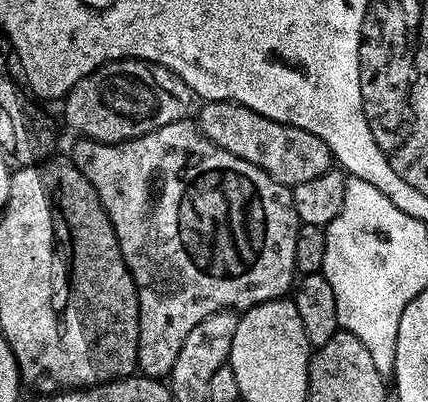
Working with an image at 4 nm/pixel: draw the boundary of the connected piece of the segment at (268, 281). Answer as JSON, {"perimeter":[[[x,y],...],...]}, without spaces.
{"perimeter":[[[183,119],[176,123],[168,123],[156,131],[148,131],[139,137],[127,141],[107,143],[78,139],[72,154],[74,166],[78,168],[92,183],[112,227],[116,231],[116,239],[120,243],[120,251],[124,255],[124,263],[138,288],[138,369],[141,376],[155,379],[169,378],[172,363],[176,363],[176,355],[180,355],[180,346],[188,339],[192,327],[200,323],[200,319],[208,319],[208,315],[216,315],[221,309],[245,311],[254,305],[262,305],[266,301],[285,298],[291,292],[296,281],[296,235],[300,224],[294,206],[294,194],[291,186],[282,185],[272,175],[268,175],[260,167],[248,163],[248,159],[240,159],[232,155],[224,147],[216,147],[198,129],[193,120]]]}

